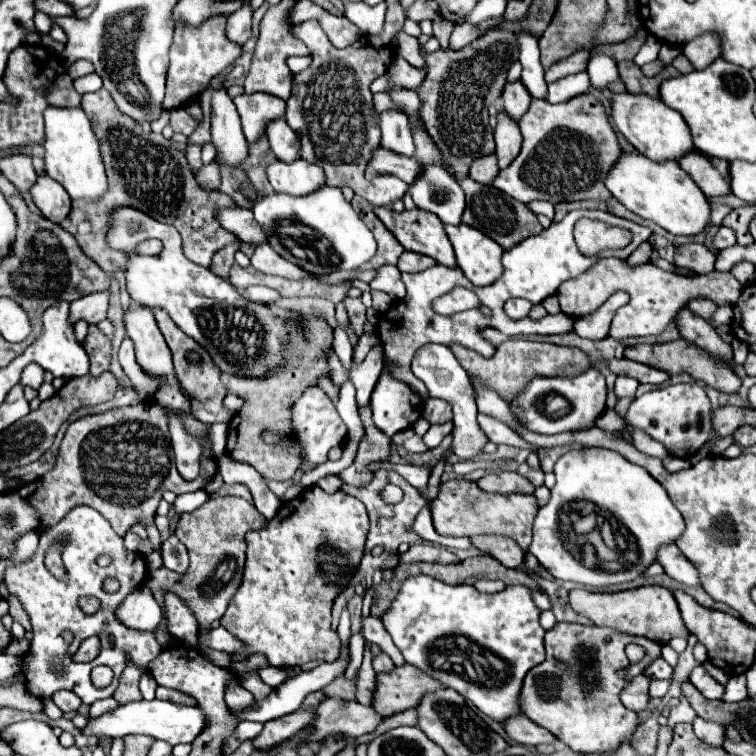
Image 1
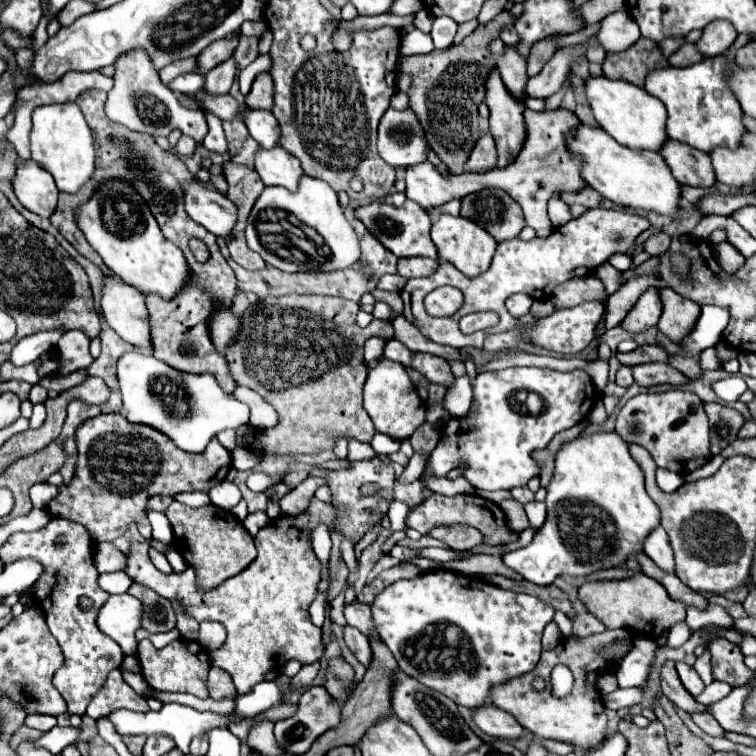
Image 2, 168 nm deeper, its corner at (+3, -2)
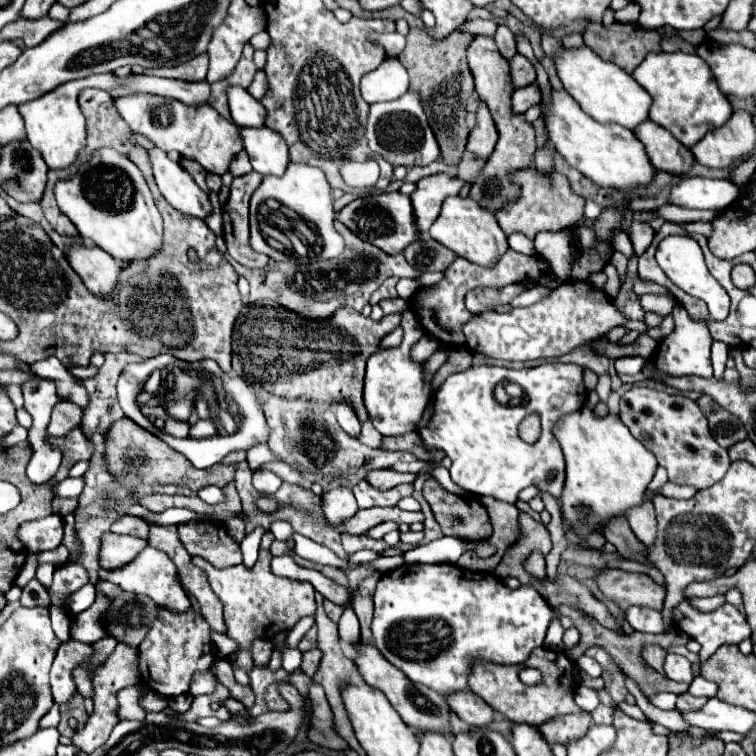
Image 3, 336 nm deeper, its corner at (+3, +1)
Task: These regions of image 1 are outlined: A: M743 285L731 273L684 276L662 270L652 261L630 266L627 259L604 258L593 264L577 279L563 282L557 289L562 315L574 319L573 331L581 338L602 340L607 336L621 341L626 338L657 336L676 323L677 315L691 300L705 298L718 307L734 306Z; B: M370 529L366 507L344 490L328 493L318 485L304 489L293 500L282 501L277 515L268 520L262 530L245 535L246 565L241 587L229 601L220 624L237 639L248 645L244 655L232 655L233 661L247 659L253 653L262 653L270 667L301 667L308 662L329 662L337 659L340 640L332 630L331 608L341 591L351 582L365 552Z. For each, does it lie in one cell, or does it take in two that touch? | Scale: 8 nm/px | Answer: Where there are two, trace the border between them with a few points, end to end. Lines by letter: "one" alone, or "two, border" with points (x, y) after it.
A: two, border (574, 319), (597, 309), (614, 292), (624, 291), (629, 300), (615, 312), (608, 335)
B: one

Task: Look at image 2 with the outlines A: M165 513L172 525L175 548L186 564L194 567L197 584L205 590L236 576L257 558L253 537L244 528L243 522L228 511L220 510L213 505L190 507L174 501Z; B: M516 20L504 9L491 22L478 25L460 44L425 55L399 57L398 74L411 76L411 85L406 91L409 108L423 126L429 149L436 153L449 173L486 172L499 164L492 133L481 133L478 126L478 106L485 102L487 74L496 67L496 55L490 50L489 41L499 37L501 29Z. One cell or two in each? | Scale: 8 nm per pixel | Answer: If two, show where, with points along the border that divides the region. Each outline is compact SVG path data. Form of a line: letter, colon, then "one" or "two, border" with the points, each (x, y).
A: one
B: two, border (481, 133), (466, 158), (465, 170)

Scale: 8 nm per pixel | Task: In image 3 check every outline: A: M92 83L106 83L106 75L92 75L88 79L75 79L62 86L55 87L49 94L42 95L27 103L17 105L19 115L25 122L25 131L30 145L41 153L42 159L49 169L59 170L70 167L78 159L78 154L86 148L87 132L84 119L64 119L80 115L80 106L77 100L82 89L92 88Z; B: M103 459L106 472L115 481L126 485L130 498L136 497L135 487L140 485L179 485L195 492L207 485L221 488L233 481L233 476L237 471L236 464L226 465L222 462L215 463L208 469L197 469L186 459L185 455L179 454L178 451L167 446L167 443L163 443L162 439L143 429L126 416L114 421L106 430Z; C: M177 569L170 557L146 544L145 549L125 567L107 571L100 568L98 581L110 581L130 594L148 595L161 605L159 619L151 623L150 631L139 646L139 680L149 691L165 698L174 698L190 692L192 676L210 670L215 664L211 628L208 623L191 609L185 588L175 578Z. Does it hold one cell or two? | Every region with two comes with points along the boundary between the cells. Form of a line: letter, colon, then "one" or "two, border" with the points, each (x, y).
A: one
B: one
C: two, border (161, 606), (163, 605), (169, 610), (178, 613), (191, 609)

